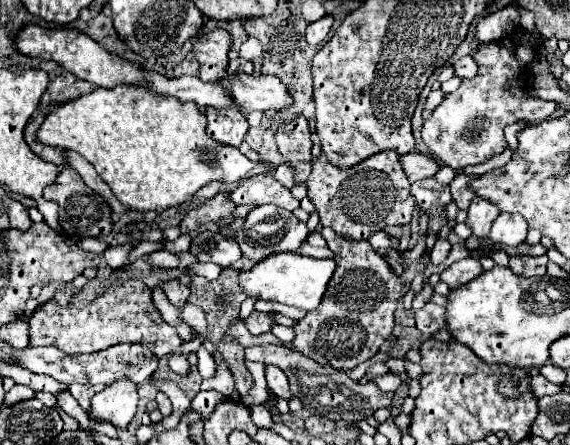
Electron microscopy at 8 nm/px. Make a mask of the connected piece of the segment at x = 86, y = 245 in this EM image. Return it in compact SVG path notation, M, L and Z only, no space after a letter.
M87 237L82 240L78 240L76 241L76 245L84 251L95 254L100 254L108 248L108 245L103 243L100 238L94 237Z

